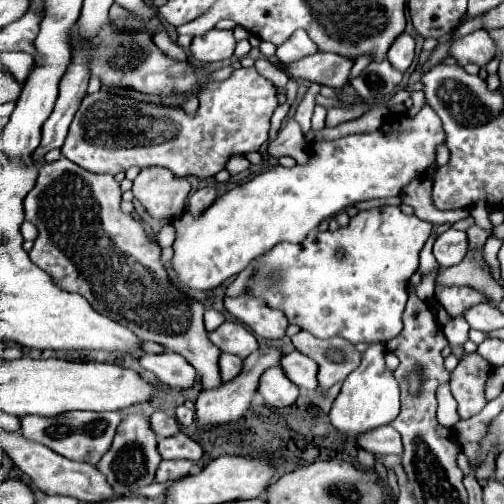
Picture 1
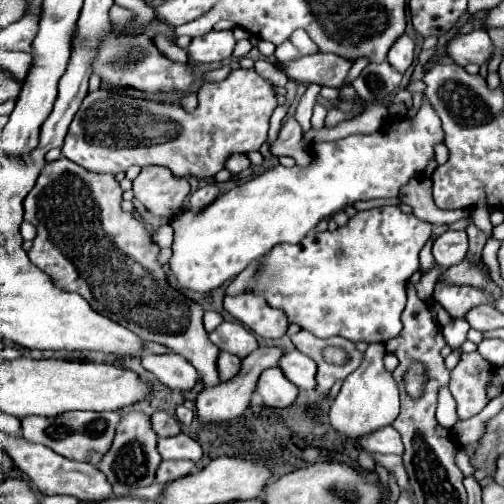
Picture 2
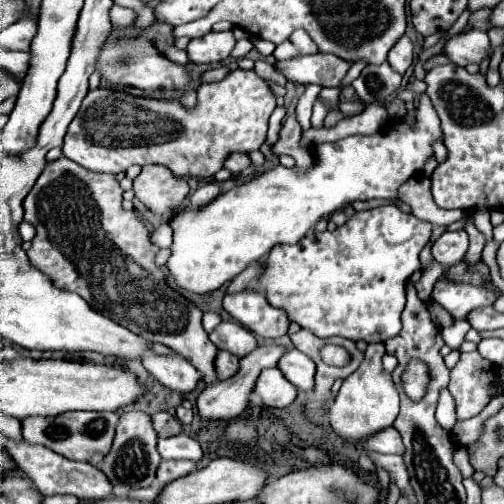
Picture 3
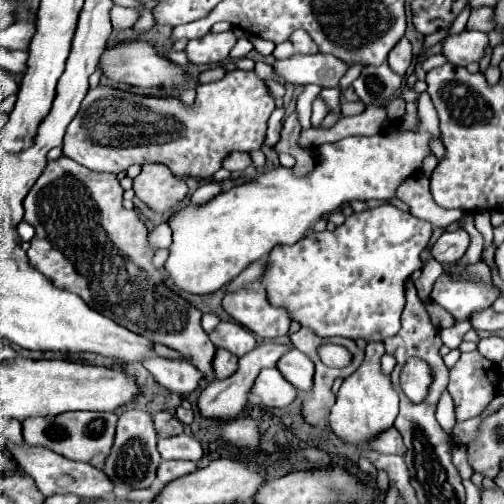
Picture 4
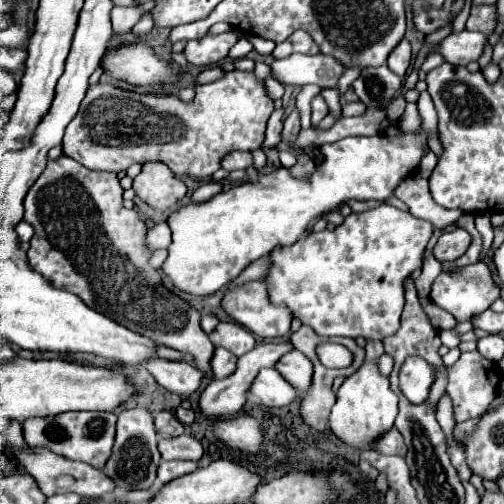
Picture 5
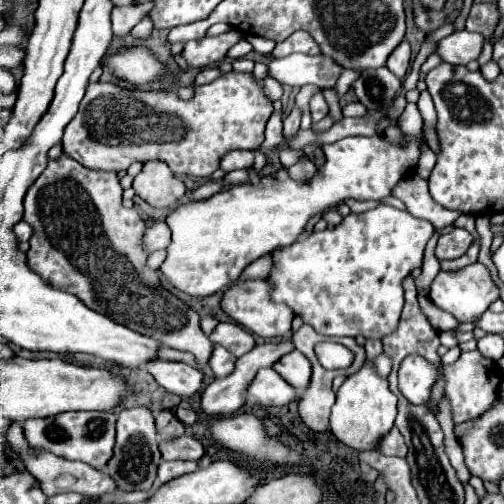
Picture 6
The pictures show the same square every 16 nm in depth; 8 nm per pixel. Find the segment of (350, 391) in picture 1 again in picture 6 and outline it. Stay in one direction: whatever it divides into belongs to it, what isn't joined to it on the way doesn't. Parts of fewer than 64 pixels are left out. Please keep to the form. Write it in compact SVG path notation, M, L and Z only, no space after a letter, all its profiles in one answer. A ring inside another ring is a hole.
M366 340L364 348L366 348L364 366L356 374L348 376L336 392L336 404L332 406L332 414L330 414L330 430L342 444L346 444L350 448L374 450L376 440L380 440L380 436L390 432L390 428L394 426L394 418L398 412L396 410L398 398L388 388L388 378L378 376L378 372L374 368L374 358L382 354L382 342Z

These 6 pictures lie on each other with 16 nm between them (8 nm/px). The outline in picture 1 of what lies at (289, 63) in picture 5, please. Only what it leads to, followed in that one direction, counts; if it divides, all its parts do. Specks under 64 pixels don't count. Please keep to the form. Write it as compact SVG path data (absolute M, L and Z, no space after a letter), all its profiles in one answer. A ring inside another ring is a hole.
M316 52L290 64L290 76L330 88L344 88L348 84L352 64L354 60L346 60L346 56L338 56L332 52Z

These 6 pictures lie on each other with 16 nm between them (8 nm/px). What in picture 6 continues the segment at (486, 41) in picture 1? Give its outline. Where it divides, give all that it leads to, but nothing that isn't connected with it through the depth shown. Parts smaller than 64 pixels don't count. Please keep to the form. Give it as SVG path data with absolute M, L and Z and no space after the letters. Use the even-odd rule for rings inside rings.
M468 30L454 32L444 40L440 40L438 54L442 56L444 62L466 66L470 60L476 60L480 56L484 40L486 38L478 32L468 32Z

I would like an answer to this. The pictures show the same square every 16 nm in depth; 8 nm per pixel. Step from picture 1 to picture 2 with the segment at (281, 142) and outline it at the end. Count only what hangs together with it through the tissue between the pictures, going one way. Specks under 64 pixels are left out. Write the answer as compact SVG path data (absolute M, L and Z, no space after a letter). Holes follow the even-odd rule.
M292 116L282 126L278 138L270 144L270 154L278 156L278 158L292 156L298 166L310 164L310 152L308 152L306 144L302 142L302 128Z

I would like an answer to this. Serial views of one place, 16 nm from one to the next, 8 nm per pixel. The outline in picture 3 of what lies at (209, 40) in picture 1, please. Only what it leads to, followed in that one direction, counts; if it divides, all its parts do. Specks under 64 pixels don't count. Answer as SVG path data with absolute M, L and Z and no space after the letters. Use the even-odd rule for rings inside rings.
M232 30L228 32L208 32L202 38L194 38L188 44L188 58L196 64L210 64L210 62L222 62L230 56L236 40Z

